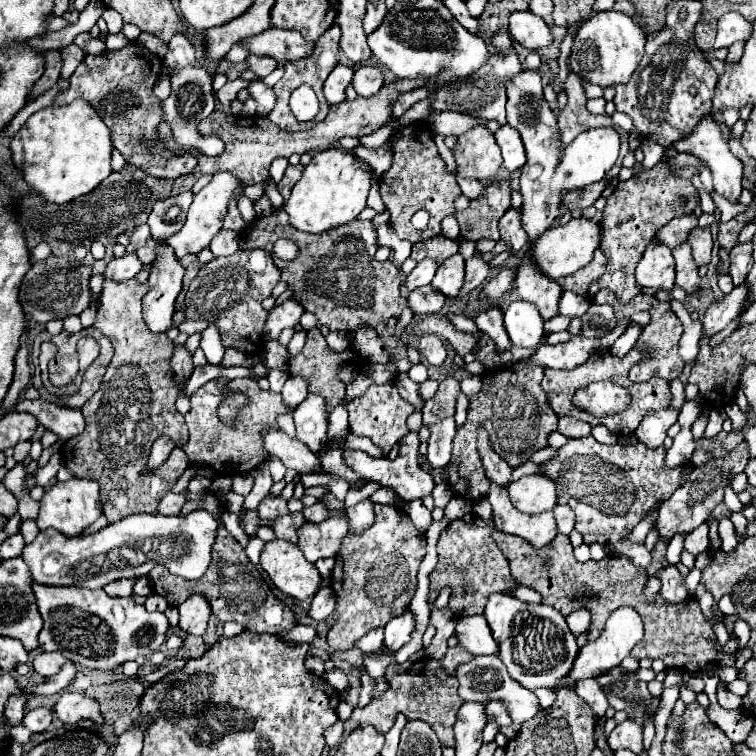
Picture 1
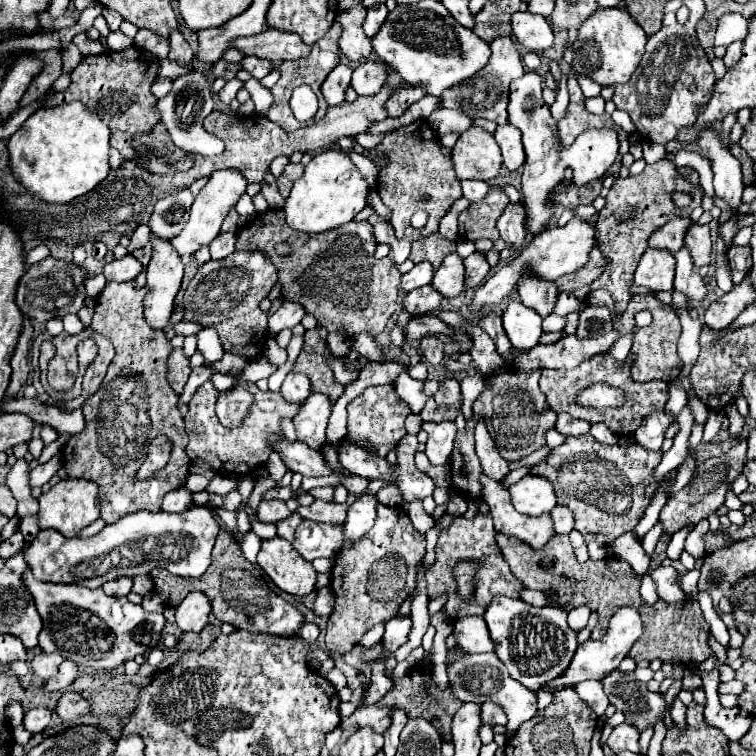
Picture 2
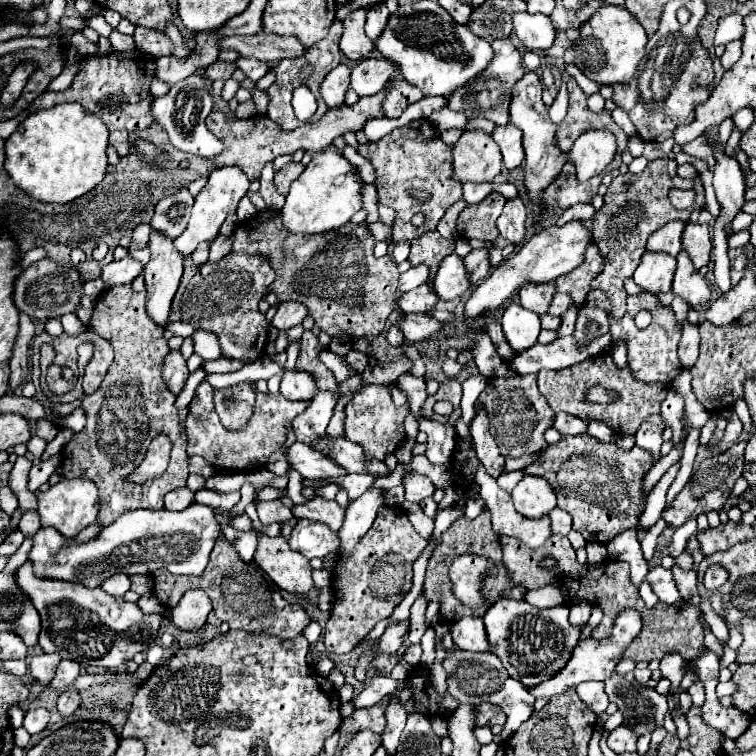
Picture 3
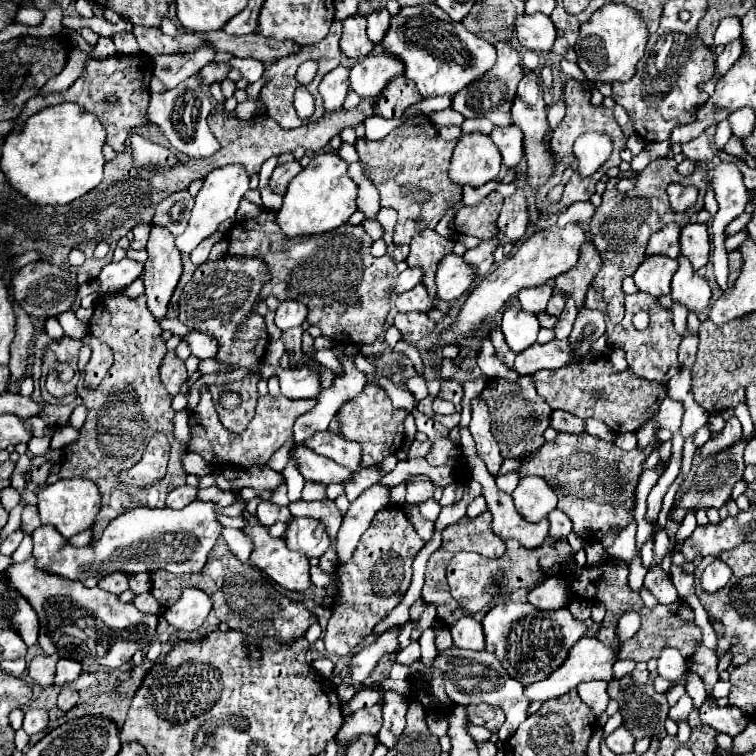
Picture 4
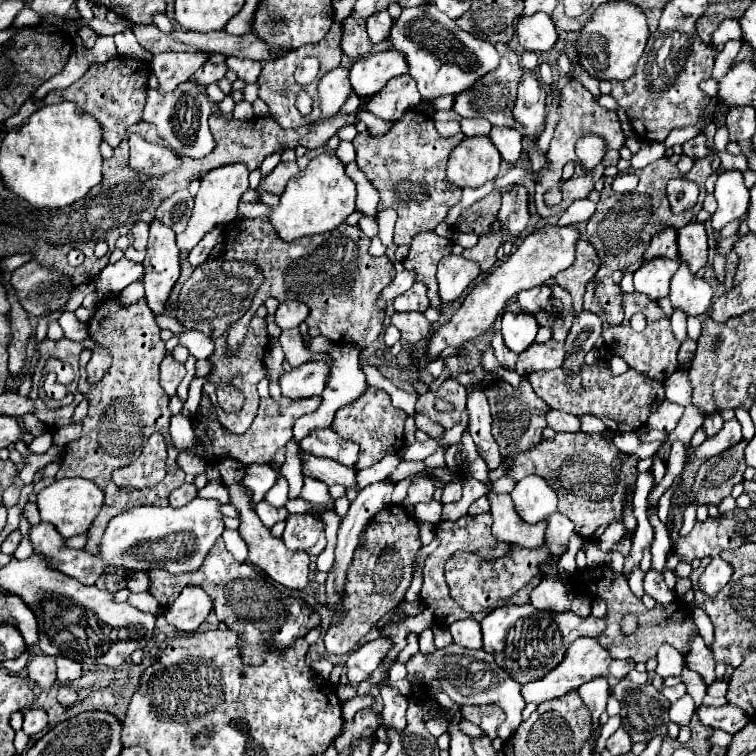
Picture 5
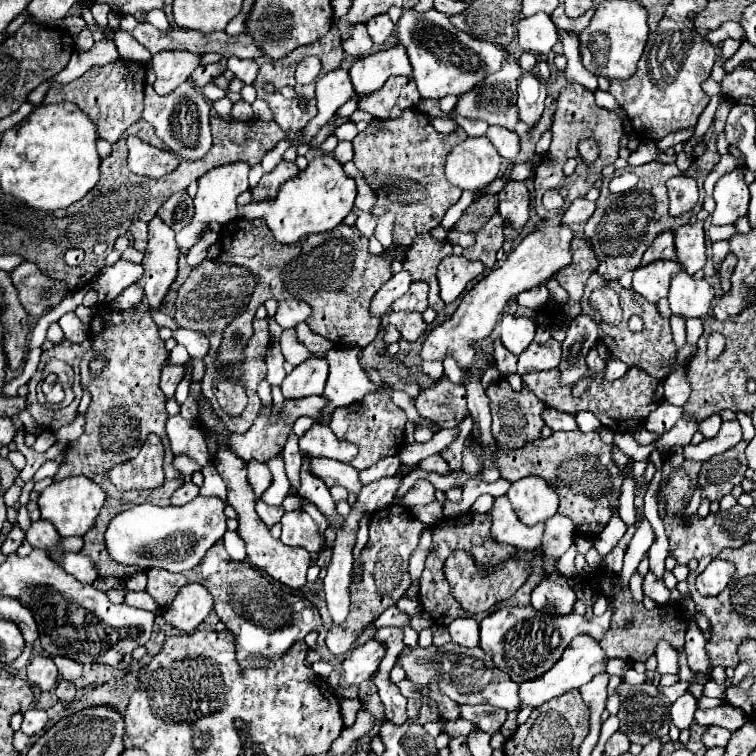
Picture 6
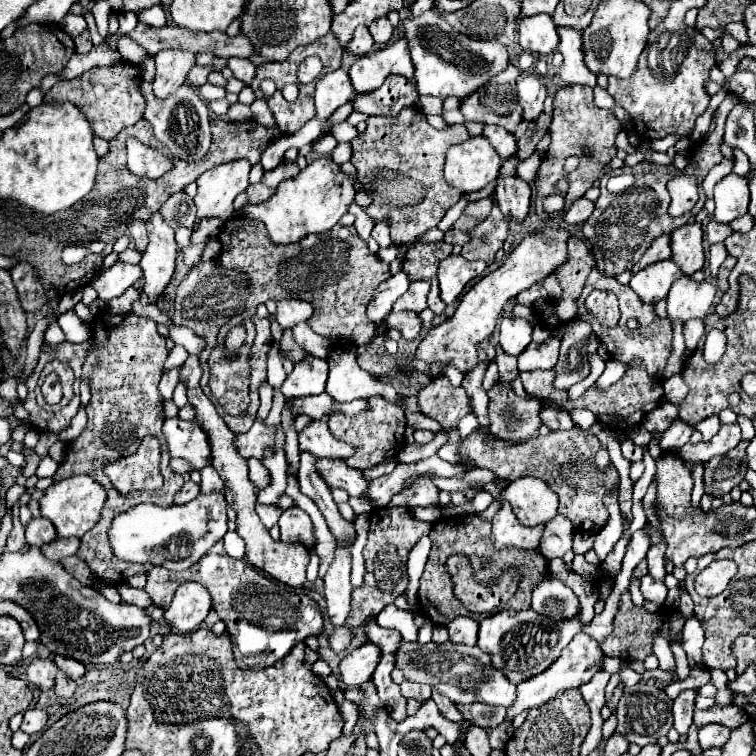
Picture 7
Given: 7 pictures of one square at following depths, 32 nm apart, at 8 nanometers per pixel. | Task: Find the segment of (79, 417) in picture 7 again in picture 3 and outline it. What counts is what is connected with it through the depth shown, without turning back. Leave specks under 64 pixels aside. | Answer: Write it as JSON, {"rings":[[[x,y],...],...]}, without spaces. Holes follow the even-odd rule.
{"rings":[[[59,430],[56,437],[47,444],[47,447],[41,456],[42,461],[48,460],[53,455],[62,451],[62,448],[74,437],[75,433],[70,430]]]}

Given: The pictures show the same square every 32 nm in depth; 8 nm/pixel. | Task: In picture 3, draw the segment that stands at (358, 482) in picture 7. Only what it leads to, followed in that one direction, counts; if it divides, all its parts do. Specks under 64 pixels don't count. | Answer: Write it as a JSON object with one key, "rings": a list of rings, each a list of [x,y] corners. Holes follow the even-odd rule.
{"rings":[[[294,442],[292,446],[286,448],[286,458],[288,466],[298,470],[304,478],[314,478],[314,480],[328,480],[328,478],[340,478],[346,476],[346,470],[328,460],[322,452],[314,452],[308,444]]]}

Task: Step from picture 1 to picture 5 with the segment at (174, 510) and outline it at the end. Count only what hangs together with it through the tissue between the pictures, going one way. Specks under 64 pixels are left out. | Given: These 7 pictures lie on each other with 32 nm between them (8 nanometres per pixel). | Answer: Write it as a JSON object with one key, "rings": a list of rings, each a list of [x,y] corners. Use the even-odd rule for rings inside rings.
{"rings":[[[184,484],[184,486],[180,486],[180,488],[176,488],[176,490],[170,492],[168,504],[172,508],[180,508],[180,506],[188,504],[190,500],[194,500],[196,496],[198,496],[198,488],[194,484]]]}

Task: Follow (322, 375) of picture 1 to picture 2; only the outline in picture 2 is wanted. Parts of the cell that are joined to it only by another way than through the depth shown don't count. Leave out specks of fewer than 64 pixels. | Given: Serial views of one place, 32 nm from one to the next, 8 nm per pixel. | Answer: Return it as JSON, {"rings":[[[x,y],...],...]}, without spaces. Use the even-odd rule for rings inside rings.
{"rings":[[[318,328],[314,330],[306,330],[304,332],[304,348],[298,354],[292,372],[300,372],[306,374],[310,378],[312,384],[312,392],[320,392],[326,394],[328,398],[332,398],[332,404],[342,396],[344,386],[336,382],[332,368],[328,366],[326,358],[346,358],[346,356],[334,356],[326,342],[320,338]]]}

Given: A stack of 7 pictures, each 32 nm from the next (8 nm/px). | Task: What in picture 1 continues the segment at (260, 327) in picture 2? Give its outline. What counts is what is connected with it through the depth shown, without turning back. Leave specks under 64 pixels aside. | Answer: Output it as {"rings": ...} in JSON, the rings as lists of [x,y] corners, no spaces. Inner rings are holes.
{"rings":[[[238,250],[232,256],[226,258],[214,258],[212,262],[204,264],[198,272],[198,276],[192,280],[188,292],[186,292],[186,318],[188,320],[214,320],[214,324],[220,328],[224,346],[236,346],[242,348],[244,344],[264,344],[264,318],[266,310],[262,308],[262,300],[272,294],[272,288],[280,280],[280,270],[276,268],[272,256],[264,250]]]}

